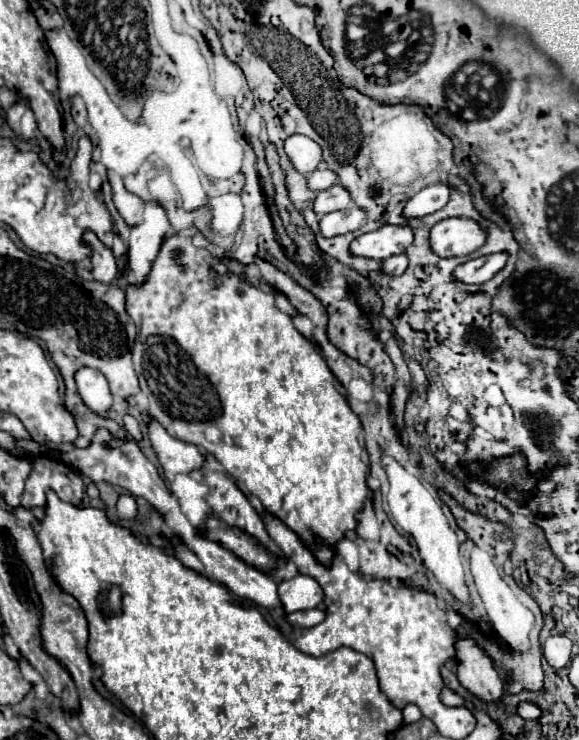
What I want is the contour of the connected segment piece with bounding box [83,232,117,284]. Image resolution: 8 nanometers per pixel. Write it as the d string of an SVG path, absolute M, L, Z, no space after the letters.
M85 232L83 240L85 240L85 244L93 246L93 256L91 256L93 278L101 284L111 284L117 276L117 264L115 264L113 252L109 248L105 248L93 232Z

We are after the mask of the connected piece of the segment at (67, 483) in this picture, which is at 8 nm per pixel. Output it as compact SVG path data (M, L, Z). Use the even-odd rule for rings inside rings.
M37 456L31 462L33 462L33 470L31 470L31 474L25 482L21 506L43 508L45 492L49 488L53 488L61 500L71 502L75 506L81 504L85 484L83 484L79 472L69 468L65 462L53 460L53 458L47 458L47 456ZM37 502L43 502L43 504L37 504Z

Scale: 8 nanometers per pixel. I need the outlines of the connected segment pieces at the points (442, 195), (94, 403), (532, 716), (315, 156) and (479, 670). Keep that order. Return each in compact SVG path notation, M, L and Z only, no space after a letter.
M431 184L427 188L423 188L421 192L417 192L405 206L403 216L407 218L421 218L427 214L437 212L439 208L443 208L449 200L449 186L447 184Z
M81 368L75 372L75 382L83 402L97 414L105 414L113 406L113 396L107 378L99 370Z
M521 702L518 705L517 713L523 719L535 720L541 716L542 711L537 705L534 705L529 702Z
M293 134L291 138L287 138L285 152L287 152L291 164L301 174L313 172L319 166L319 162L323 160L323 150L319 148L319 144L303 134Z
M459 638L455 652L459 682L477 698L497 702L503 694L503 678L485 650L473 638Z

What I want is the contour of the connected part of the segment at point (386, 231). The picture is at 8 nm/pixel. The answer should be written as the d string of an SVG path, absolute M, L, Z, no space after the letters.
M385 224L373 232L361 234L351 242L351 254L385 260L393 254L405 252L413 244L413 230L409 226L391 226Z

